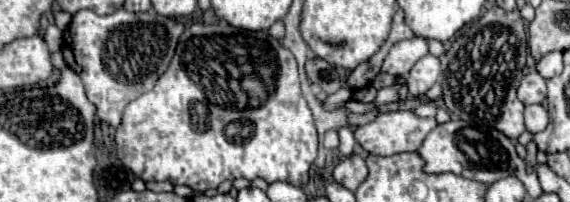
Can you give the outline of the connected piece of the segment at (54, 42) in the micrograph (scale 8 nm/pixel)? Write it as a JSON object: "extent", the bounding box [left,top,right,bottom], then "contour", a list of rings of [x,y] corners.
{"extent":[46,23,62,53],"contour":[[[52,23],[52,25],[48,25],[48,29],[46,29],[46,43],[48,43],[48,49],[54,53],[54,51],[58,51],[60,49],[60,45],[62,45],[62,31]]]}

